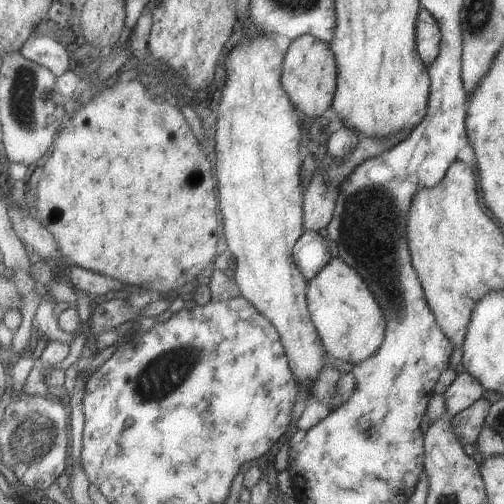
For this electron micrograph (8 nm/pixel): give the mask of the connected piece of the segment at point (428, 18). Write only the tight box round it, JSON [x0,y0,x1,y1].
[415,10,440,66]

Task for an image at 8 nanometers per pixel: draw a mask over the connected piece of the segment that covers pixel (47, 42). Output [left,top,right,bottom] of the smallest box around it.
[20,32,71,76]

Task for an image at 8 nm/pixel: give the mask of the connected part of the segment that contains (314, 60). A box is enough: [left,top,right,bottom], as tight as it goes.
[281,34,336,121]

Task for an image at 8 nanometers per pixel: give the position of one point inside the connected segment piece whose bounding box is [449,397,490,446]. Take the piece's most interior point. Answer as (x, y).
(465, 425)

